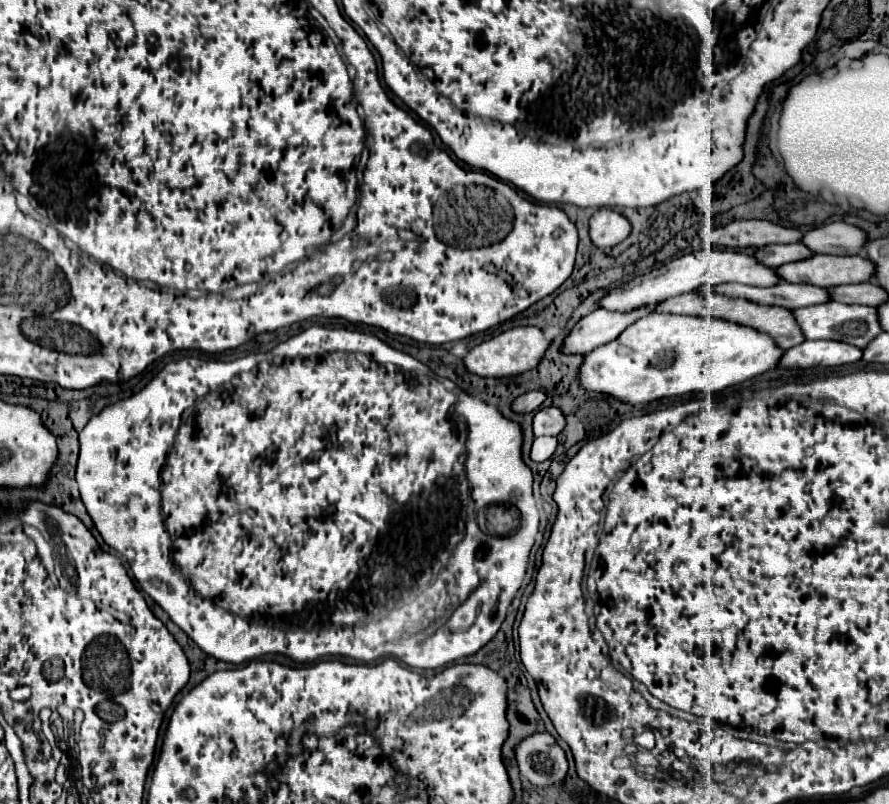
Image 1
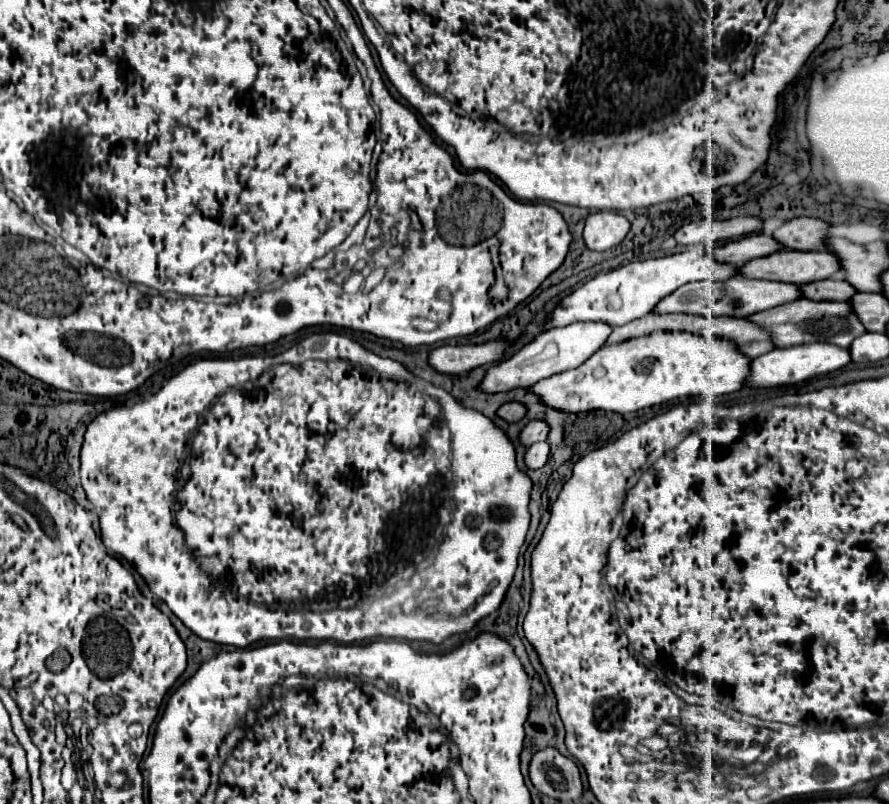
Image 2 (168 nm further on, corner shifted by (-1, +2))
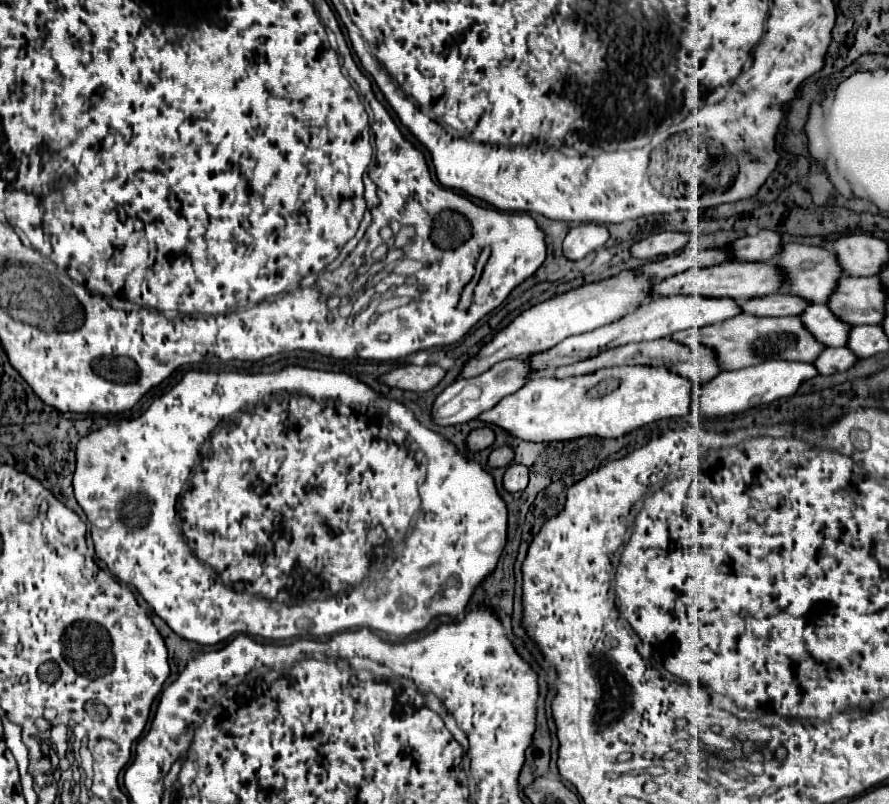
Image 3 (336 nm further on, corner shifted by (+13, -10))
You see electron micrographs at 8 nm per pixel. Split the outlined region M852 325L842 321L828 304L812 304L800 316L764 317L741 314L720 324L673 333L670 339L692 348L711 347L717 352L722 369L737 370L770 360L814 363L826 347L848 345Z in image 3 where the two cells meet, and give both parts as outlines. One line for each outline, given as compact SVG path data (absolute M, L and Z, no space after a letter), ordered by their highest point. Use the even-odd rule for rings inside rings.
M812 304L800 317L809 331L819 341L825 342L826 347L839 348L848 345L852 325L837 317L828 304Z
M741 314L720 324L708 325L673 333L670 339L692 348L711 347L717 352L722 369L737 370L770 360L814 363L825 352L825 342L819 341L800 316L764 317Z

